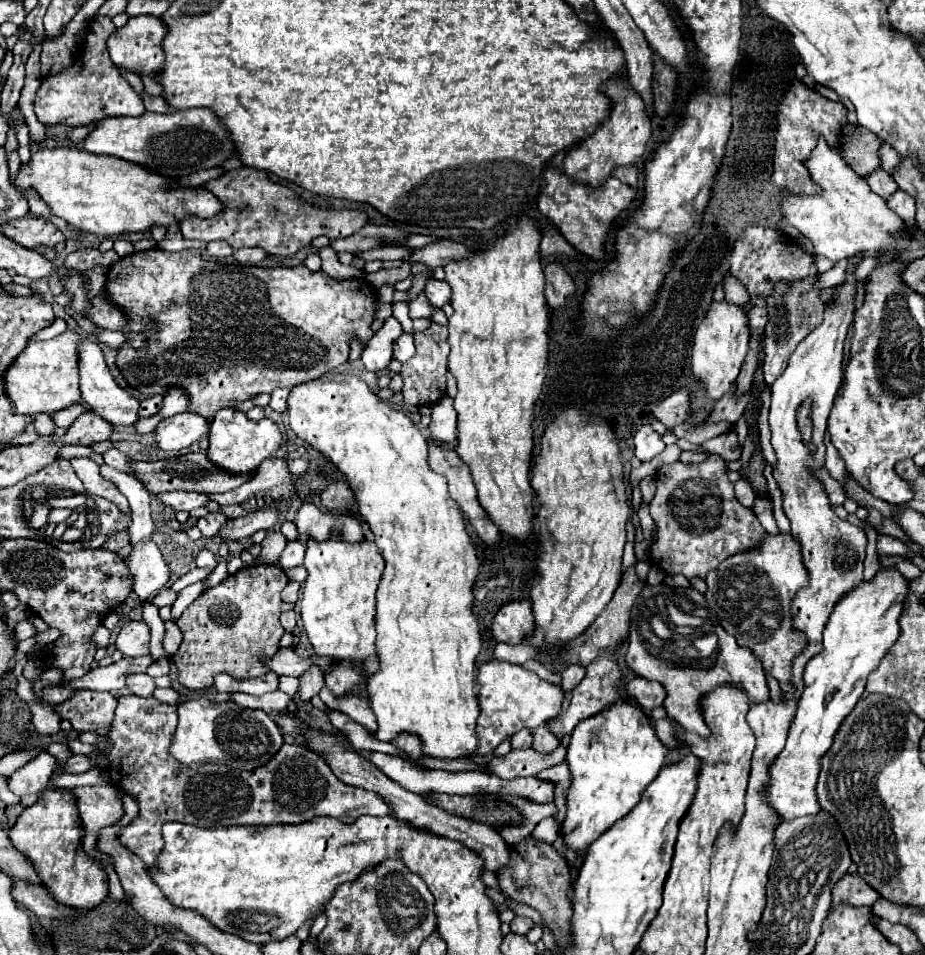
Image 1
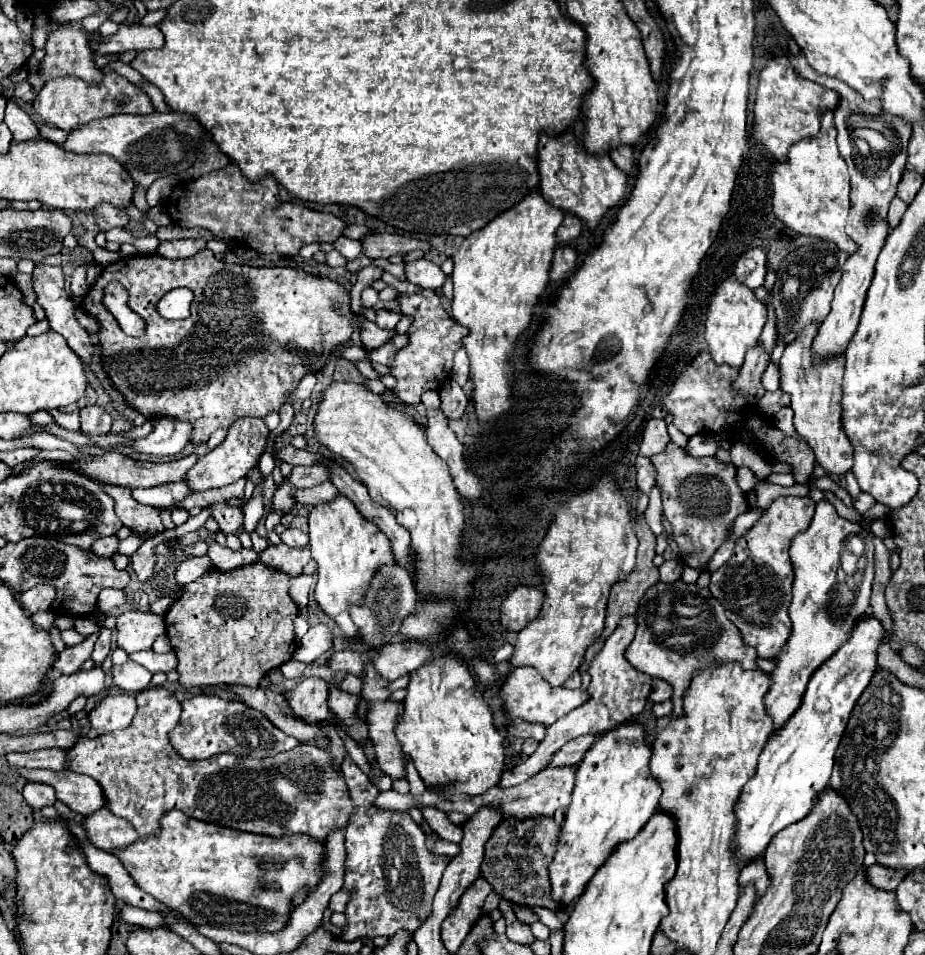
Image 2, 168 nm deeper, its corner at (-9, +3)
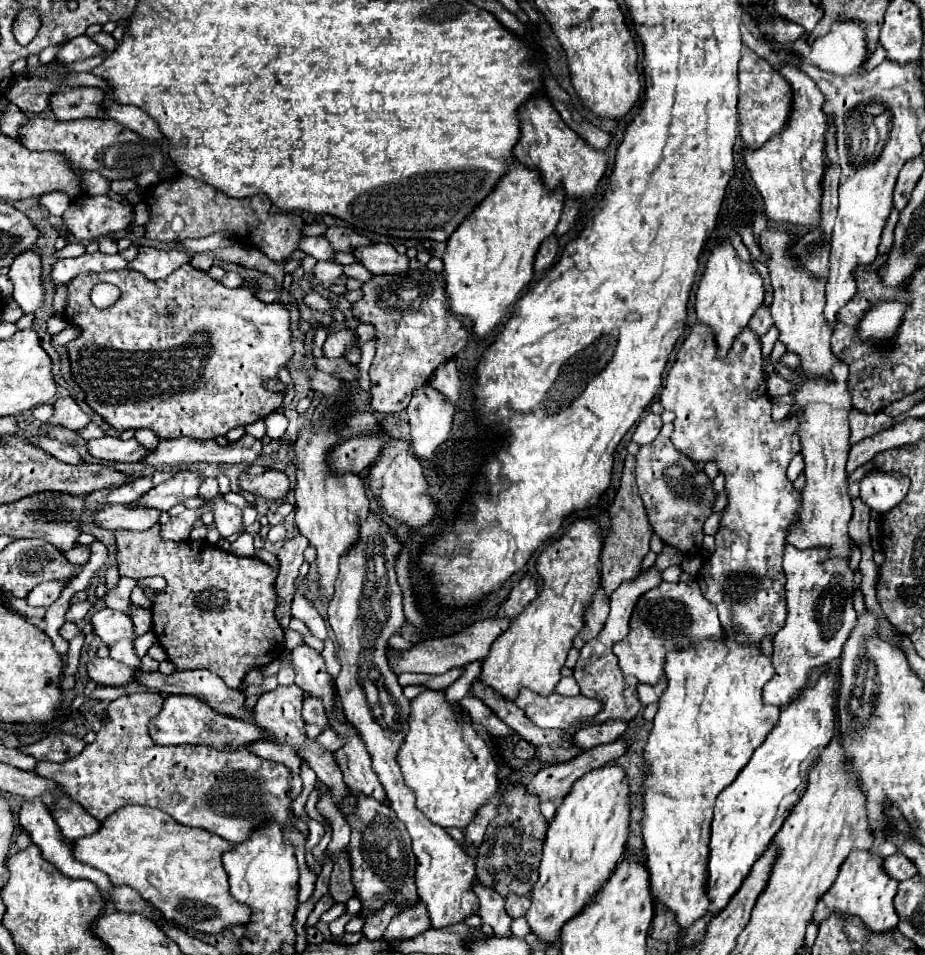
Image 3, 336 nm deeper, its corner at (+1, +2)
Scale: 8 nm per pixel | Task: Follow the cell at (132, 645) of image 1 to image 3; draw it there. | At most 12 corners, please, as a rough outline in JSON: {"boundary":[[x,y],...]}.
{"boundary":[[98,609],[94,633],[112,645],[134,639],[134,623],[126,613]]}

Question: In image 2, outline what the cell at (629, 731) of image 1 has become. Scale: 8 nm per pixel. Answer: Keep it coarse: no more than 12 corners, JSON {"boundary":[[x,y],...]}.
{"boundary":[[640,724],[604,732],[578,764],[548,866],[574,904],[662,794]]}

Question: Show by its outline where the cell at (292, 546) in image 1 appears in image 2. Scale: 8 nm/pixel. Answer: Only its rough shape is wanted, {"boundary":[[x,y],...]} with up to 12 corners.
{"boundary":[[296,528],[280,534],[292,548],[308,546],[308,534]]}

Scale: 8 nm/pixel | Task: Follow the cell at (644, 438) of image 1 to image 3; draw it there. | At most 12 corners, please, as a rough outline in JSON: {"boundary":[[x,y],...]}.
{"boundary":[[648,413],[636,427],[632,441],[642,445],[658,437],[660,415]]}

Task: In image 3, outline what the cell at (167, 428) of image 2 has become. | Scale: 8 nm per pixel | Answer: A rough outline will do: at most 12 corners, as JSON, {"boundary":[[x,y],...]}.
{"boundary":[[134,437],[88,441],[100,461],[142,461],[150,449]]}

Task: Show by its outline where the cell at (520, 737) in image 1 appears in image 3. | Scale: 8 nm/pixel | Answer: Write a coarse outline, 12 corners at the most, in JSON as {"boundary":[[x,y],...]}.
{"boundary":[[520,739],[514,755],[520,759],[532,759],[536,749],[528,741]]}

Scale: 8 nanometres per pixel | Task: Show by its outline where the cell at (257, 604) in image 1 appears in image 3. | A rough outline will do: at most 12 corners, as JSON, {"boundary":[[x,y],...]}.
{"boundary":[[160,523],[114,531],[120,575],[162,575],[176,671],[232,689],[284,651],[276,571]]}

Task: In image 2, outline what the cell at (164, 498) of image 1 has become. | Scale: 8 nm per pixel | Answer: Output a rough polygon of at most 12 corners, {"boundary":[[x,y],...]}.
{"boundary":[[170,482],[152,488],[134,488],[140,504],[172,508],[190,494],[186,482]]}

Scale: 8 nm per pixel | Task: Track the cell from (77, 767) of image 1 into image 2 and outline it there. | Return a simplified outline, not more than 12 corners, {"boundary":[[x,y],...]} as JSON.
{"boundary":[[66,750],[6,754],[10,766],[64,770]]}

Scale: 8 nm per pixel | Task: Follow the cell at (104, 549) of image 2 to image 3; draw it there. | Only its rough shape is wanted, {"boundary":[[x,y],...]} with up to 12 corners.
{"boundary":[[76,545],[66,551],[68,561],[84,565],[90,557],[86,545]]}

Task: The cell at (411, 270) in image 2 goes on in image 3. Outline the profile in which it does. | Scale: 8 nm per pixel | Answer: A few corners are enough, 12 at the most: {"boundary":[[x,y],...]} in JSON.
{"boundary":[[388,243],[354,249],[374,275],[406,275],[410,259]]}

